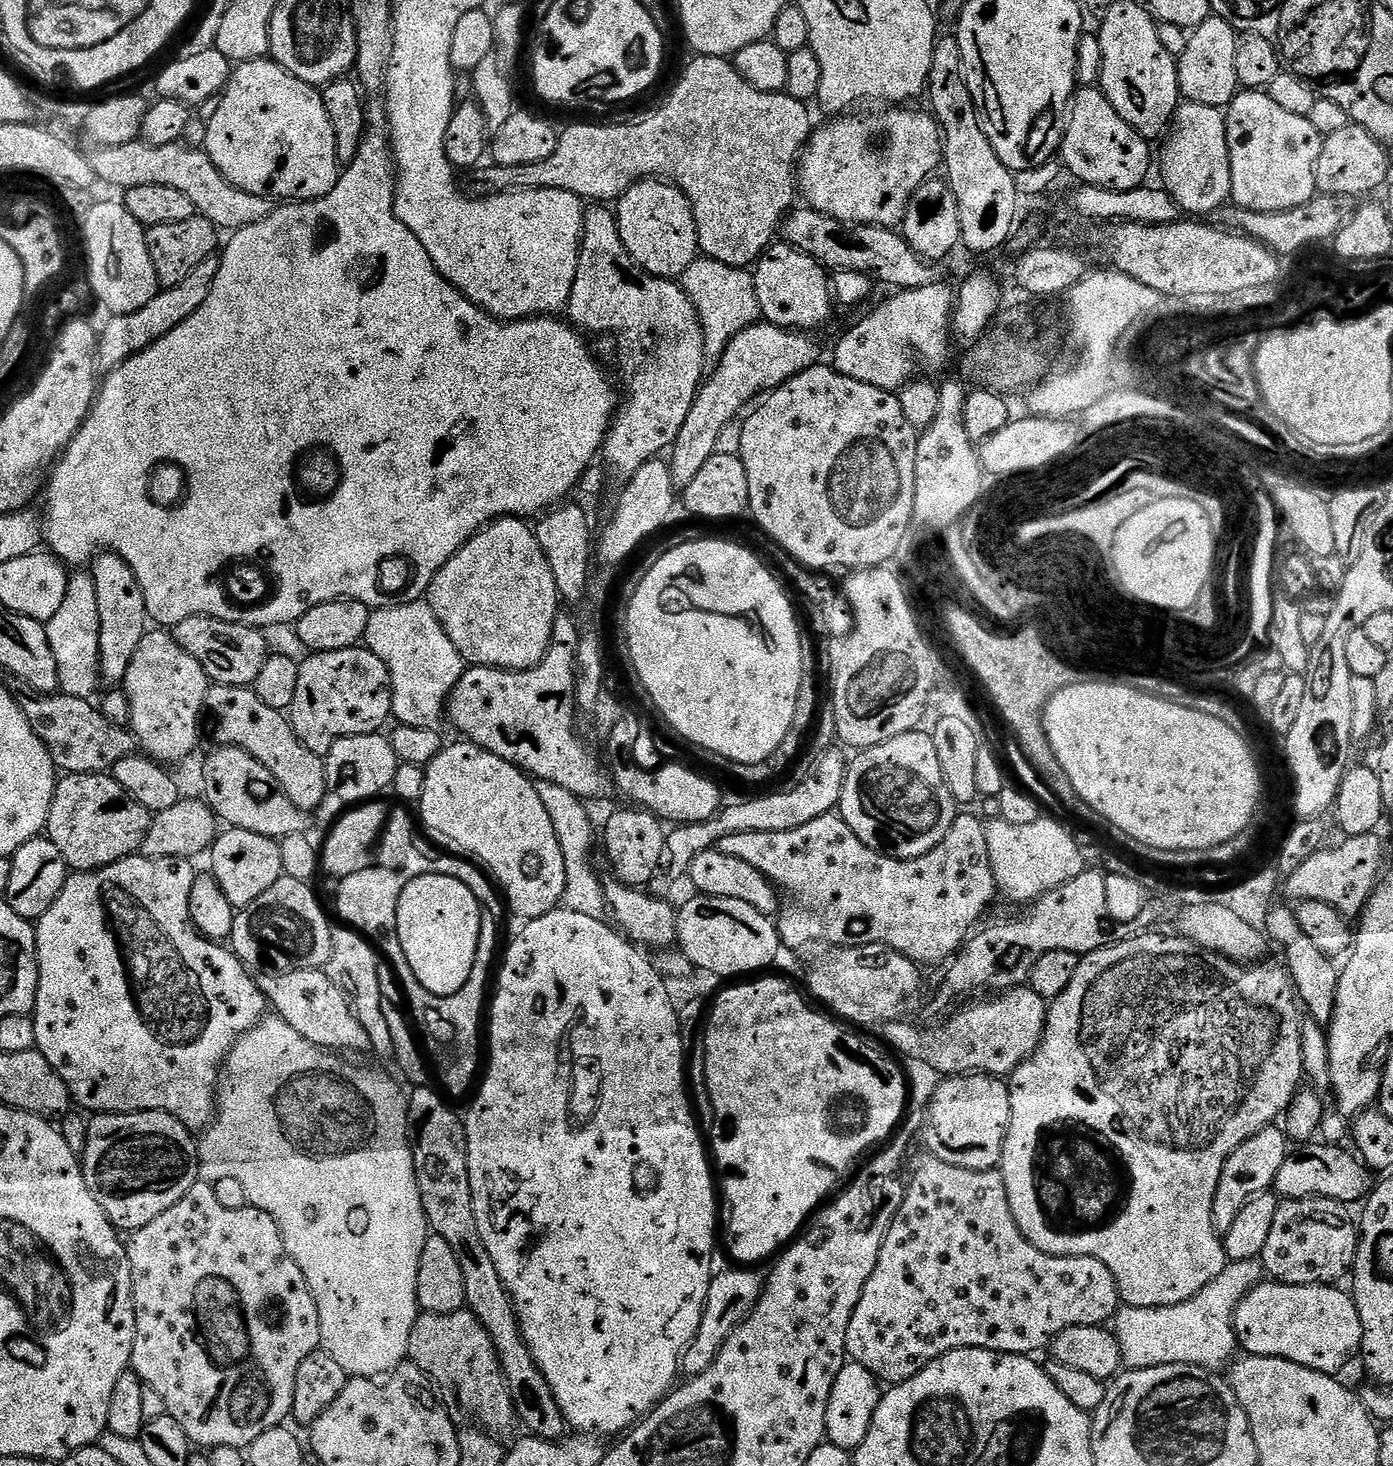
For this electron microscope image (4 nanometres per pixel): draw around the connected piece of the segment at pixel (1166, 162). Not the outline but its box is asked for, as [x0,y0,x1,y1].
[1158,103,1232,214]

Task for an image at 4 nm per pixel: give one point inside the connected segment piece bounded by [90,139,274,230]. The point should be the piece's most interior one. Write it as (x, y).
(191, 171)

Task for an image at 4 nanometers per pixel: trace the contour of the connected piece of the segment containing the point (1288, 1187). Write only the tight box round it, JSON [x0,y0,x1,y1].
[1274,1142,1374,1206]

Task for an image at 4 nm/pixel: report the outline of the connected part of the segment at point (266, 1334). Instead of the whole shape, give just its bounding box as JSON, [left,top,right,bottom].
[126,1182,320,1450]

